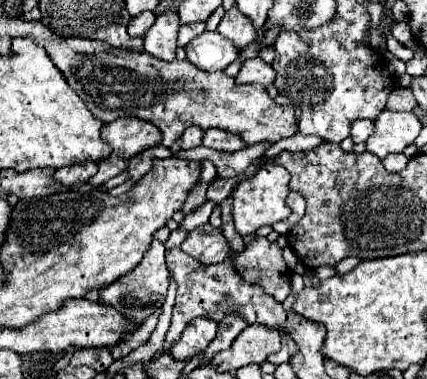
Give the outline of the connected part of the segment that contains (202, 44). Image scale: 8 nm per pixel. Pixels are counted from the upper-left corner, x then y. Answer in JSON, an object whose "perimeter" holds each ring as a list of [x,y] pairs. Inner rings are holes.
{"perimeter":[[[205,31],[187,47],[187,59],[203,71],[223,71],[229,63],[239,59],[239,49],[231,45],[219,31]]]}

